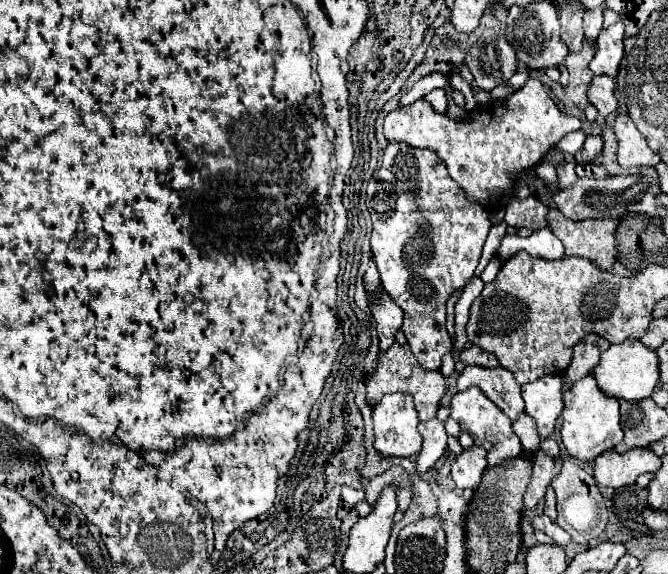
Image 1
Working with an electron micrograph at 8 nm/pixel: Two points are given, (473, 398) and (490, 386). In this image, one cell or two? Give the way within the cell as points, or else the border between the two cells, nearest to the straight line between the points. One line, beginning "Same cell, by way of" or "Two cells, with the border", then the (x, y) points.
Two cells, with the border (457, 392), (467, 391), (470, 387), (479, 387), (480, 391), (492, 403), (495, 403), (510, 418), (513, 424)

